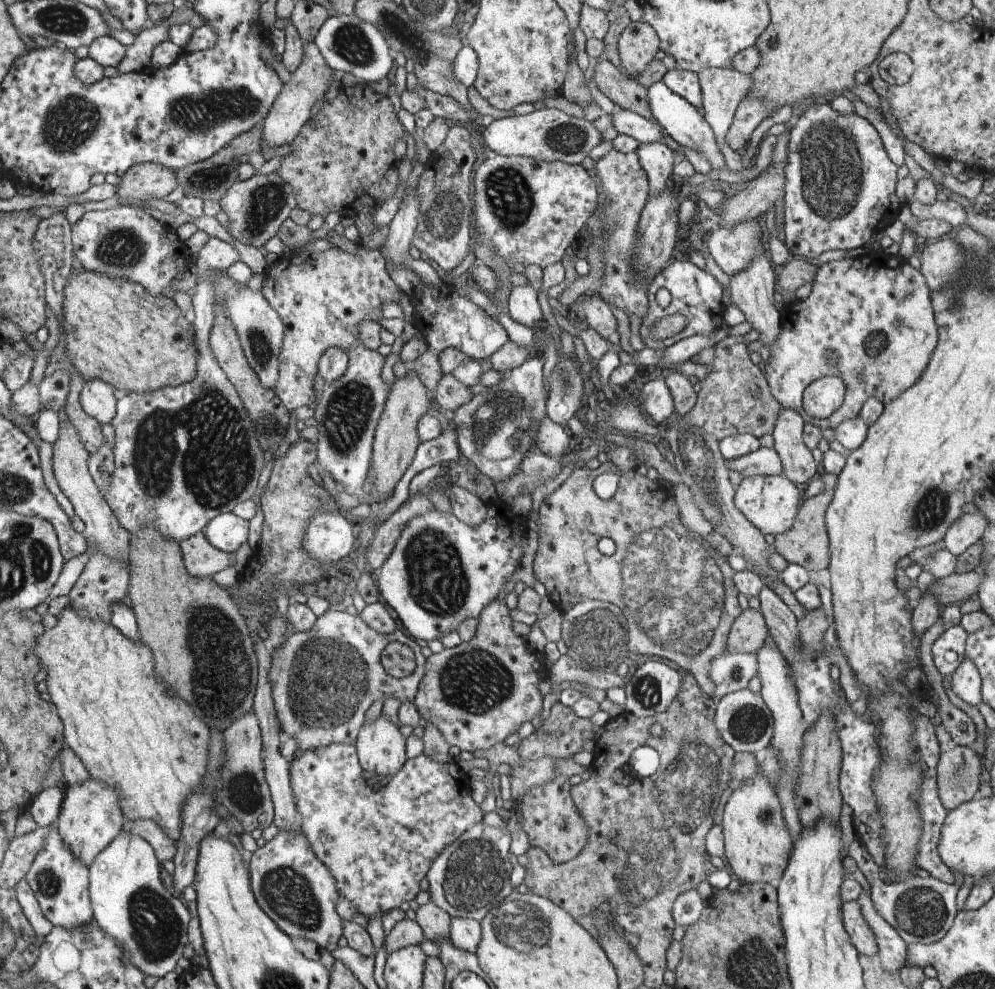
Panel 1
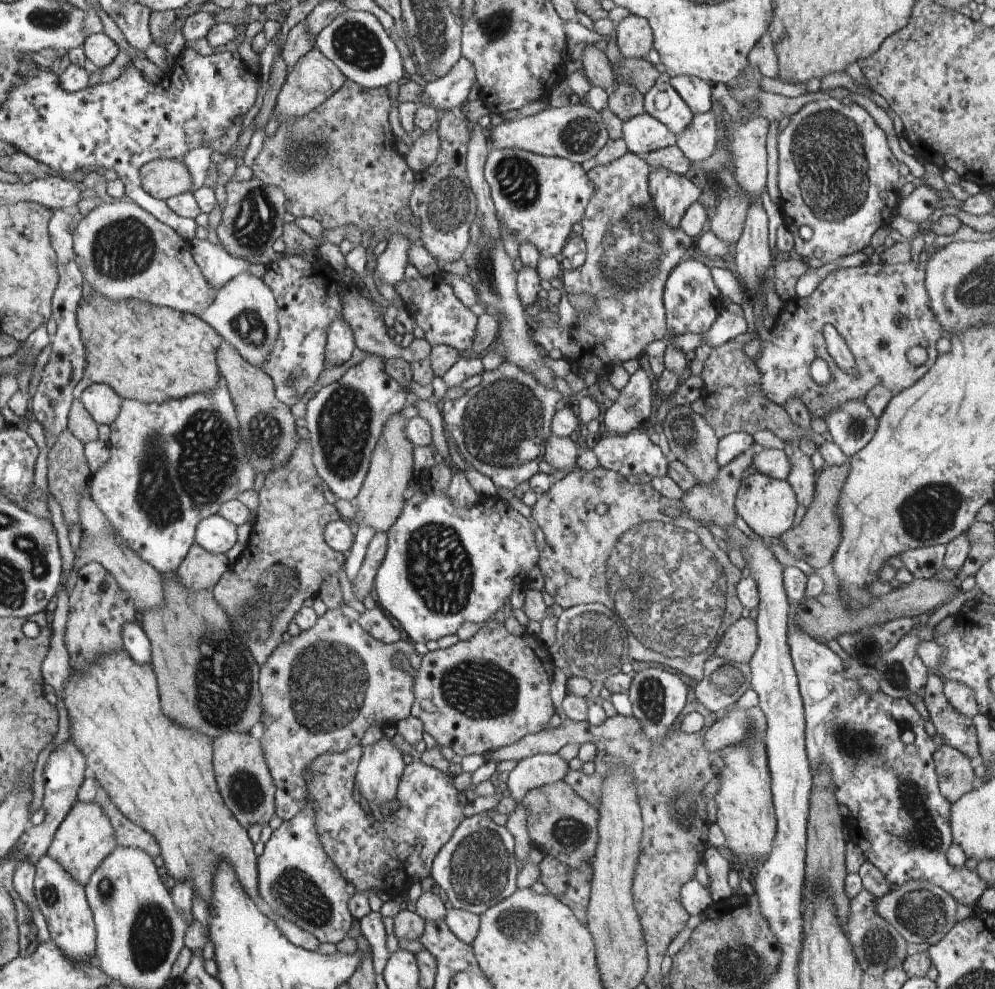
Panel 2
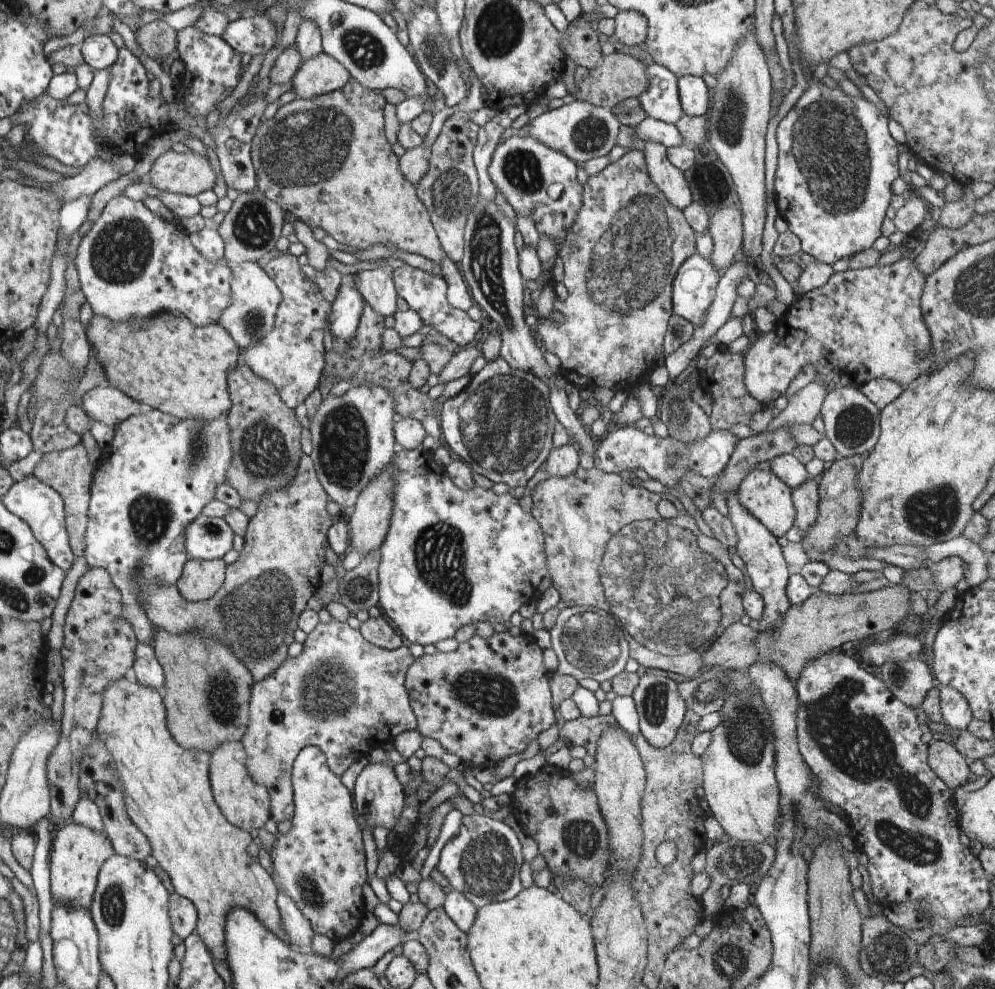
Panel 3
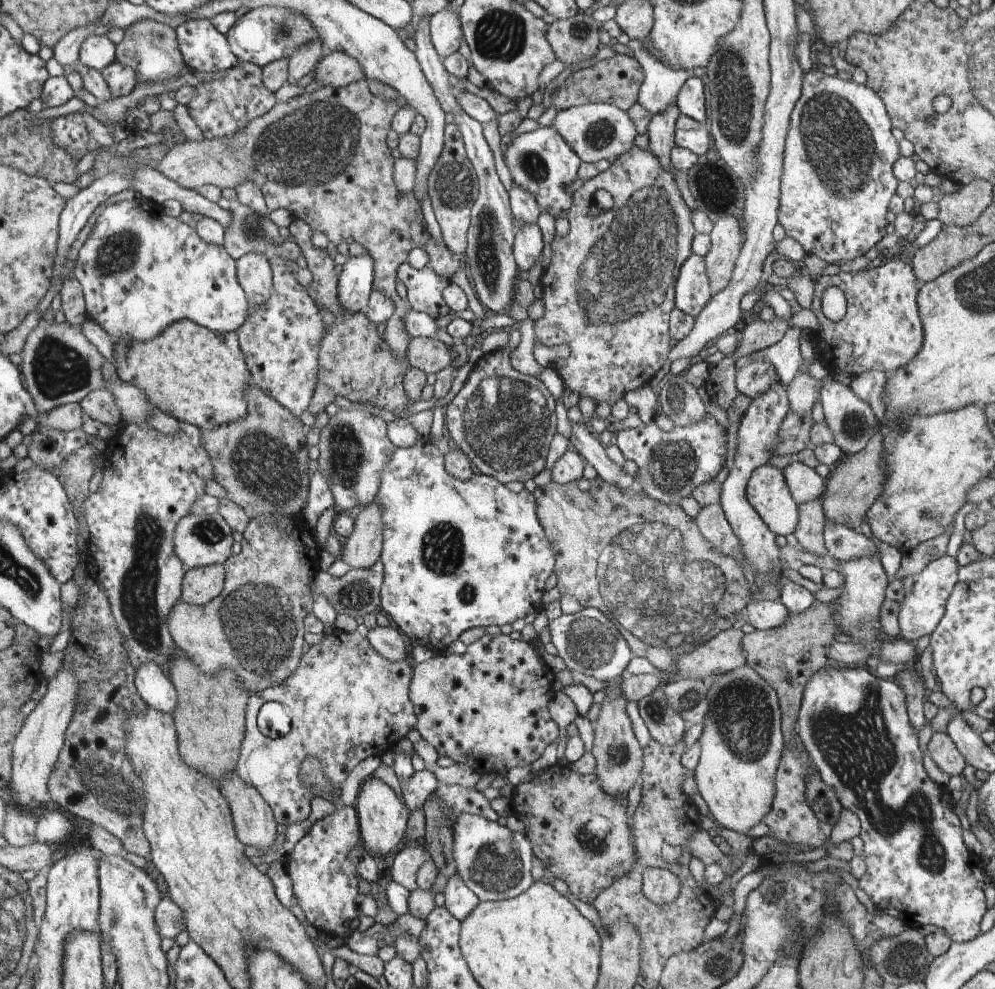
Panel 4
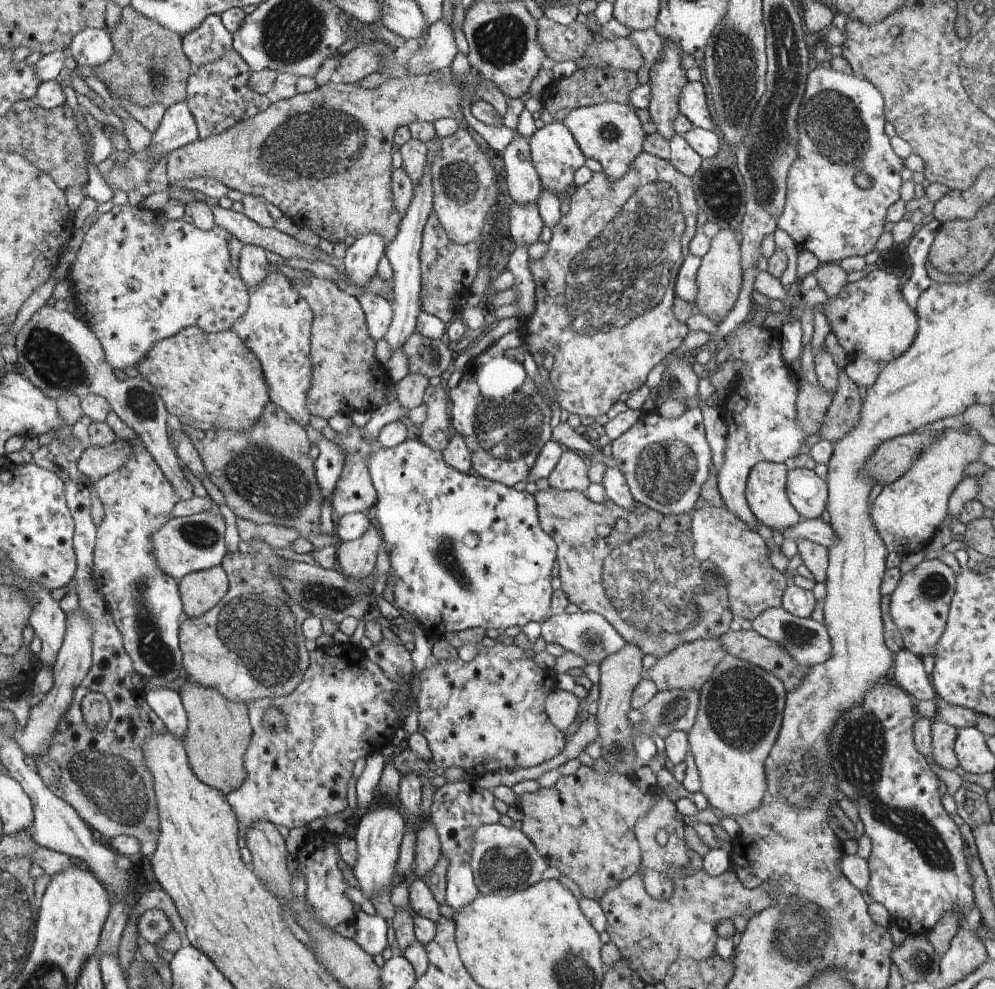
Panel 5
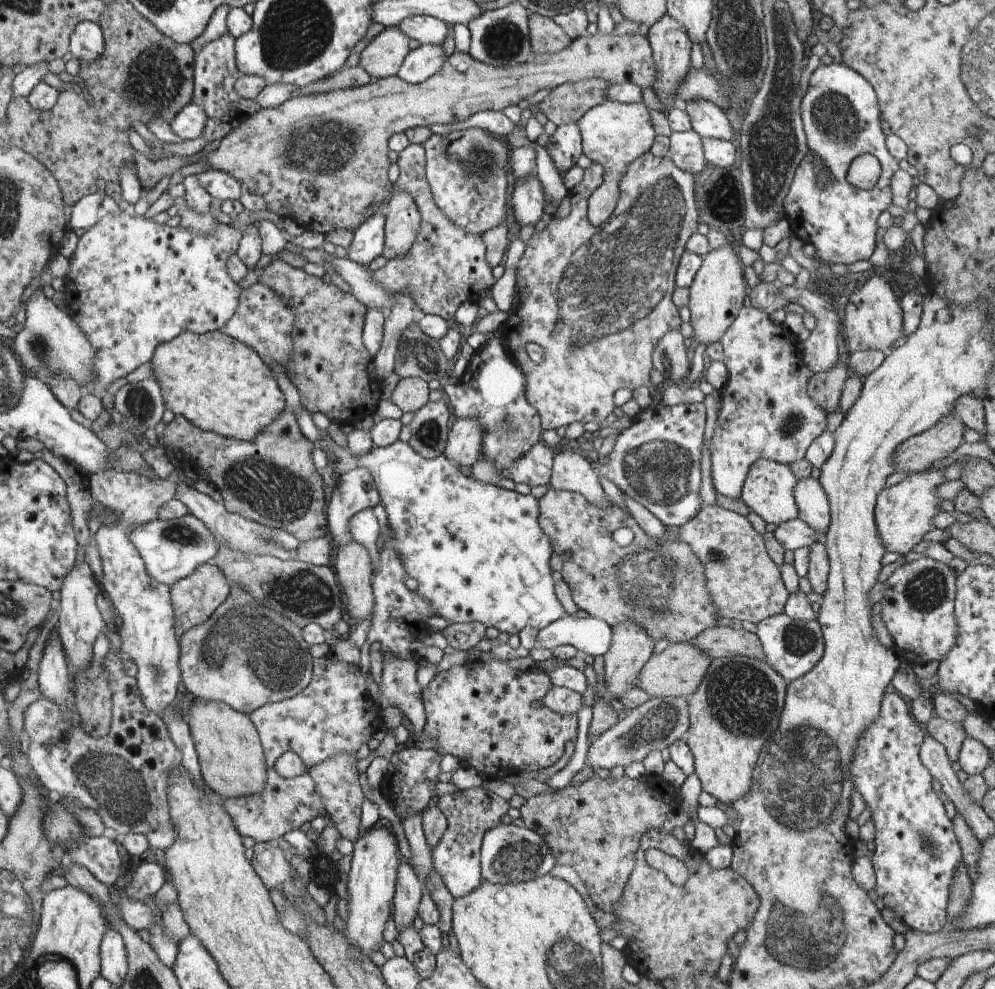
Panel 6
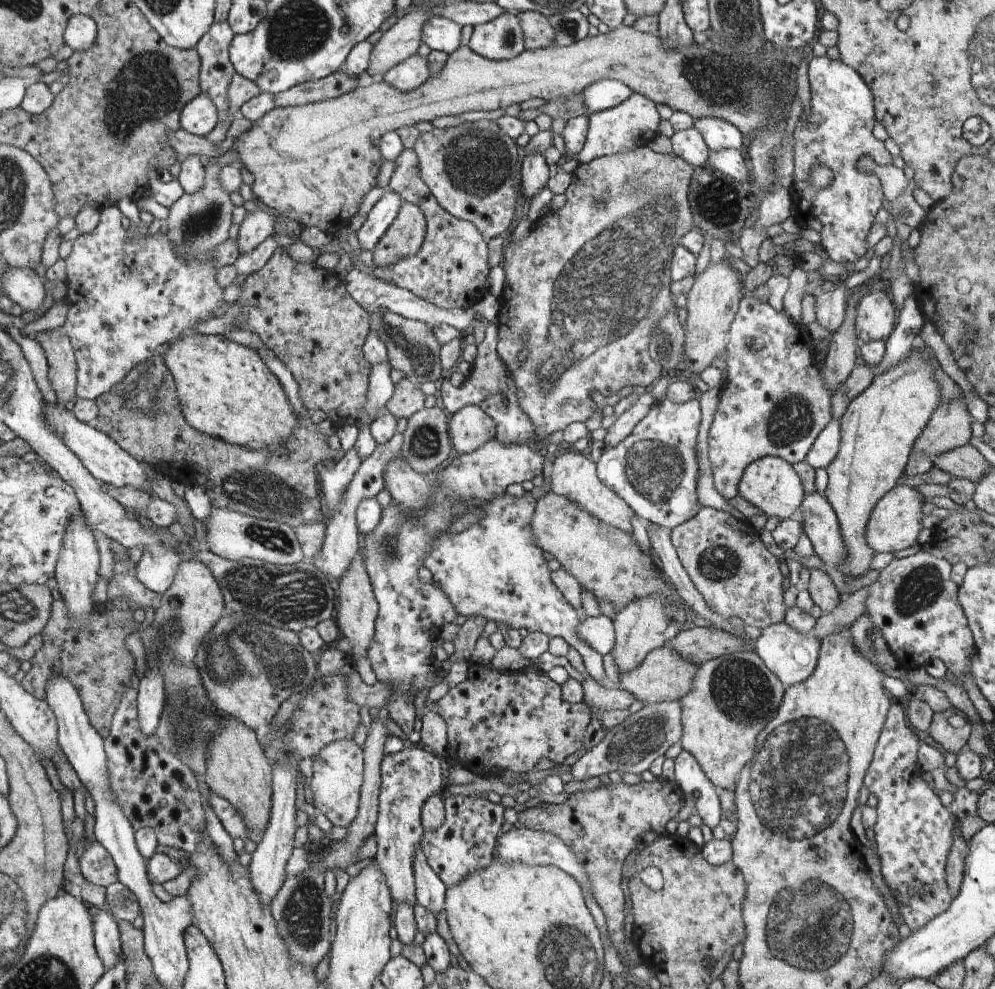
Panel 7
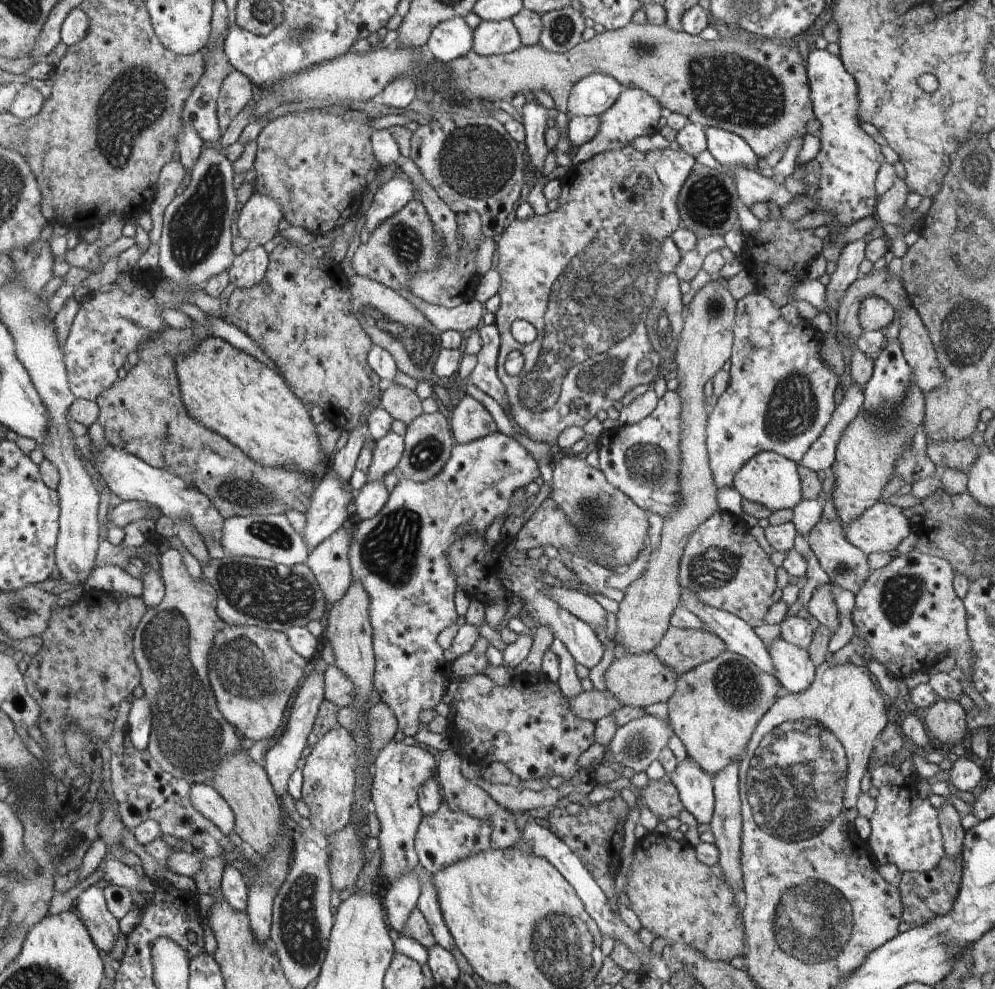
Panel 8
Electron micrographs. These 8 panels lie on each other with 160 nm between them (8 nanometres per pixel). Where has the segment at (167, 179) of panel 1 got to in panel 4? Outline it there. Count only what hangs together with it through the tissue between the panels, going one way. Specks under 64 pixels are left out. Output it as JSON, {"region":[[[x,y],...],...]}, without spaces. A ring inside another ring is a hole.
{"region":[[[364,79],[357,80],[350,83],[348,86],[338,87],[322,87],[319,90],[315,90],[312,93],[302,93],[288,99],[286,102],[277,101],[277,103],[265,114],[251,120],[243,132],[239,132],[230,139],[227,136],[222,138],[212,139],[205,138],[202,141],[187,141],[183,140],[176,142],[167,154],[160,160],[156,166],[156,170],[160,171],[166,178],[176,181],[181,187],[190,190],[197,190],[202,185],[214,185],[220,190],[224,188],[235,188],[240,180],[248,180],[255,182],[262,191],[265,198],[265,203],[270,212],[277,208],[284,208],[284,210],[290,210],[293,218],[303,220],[308,223],[308,226],[313,232],[324,232],[330,242],[333,242],[336,246],[341,242],[359,242],[368,251],[373,258],[374,267],[374,282],[373,288],[382,291],[386,296],[389,296],[396,304],[400,302],[400,296],[396,292],[397,283],[397,268],[408,261],[408,254],[413,248],[424,248],[429,242],[427,239],[428,230],[425,222],[422,222],[422,216],[420,216],[420,202],[418,200],[398,200],[400,198],[400,192],[398,187],[392,178],[392,168],[396,164],[396,159],[392,158],[391,149],[386,146],[386,136],[388,136],[388,130],[390,130],[390,122],[393,122],[394,115],[398,109],[401,109],[402,105],[408,105],[406,100],[400,95],[396,95],[396,98],[386,98],[384,96],[378,96],[369,89],[369,82]]]}

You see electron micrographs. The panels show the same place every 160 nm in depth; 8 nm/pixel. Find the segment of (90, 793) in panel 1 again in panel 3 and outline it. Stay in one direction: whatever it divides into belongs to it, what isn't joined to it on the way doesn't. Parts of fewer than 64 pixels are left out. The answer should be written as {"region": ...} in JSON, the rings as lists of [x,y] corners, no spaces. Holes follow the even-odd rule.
{"region":[[[69,820],[57,830],[51,845],[49,871],[51,896],[54,898],[54,903],[62,901],[88,909],[93,901],[98,870],[116,852],[113,849],[112,840],[104,832],[95,831]]]}

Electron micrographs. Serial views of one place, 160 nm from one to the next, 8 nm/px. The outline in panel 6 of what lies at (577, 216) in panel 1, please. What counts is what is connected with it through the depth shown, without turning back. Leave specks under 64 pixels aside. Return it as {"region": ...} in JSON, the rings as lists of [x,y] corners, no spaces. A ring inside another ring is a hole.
{"region":[[[576,123],[557,125],[554,134],[549,136],[546,148],[556,168],[564,174],[584,152],[584,139],[580,127]]]}

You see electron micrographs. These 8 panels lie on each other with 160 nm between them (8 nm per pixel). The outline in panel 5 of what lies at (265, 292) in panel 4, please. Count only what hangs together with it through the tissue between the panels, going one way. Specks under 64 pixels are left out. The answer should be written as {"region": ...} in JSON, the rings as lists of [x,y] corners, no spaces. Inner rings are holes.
{"region":[[[244,245],[239,256],[238,271],[248,289],[258,286],[270,273],[266,250],[256,245]]]}

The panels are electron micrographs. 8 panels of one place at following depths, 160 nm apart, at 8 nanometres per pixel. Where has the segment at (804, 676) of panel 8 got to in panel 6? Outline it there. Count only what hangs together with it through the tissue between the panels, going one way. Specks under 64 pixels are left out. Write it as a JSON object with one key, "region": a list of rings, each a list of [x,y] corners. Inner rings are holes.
{"region":[[[785,612],[780,613],[764,620],[761,620],[757,625],[756,634],[761,639],[762,648],[766,653],[766,662],[786,681],[792,682],[794,679],[800,678],[809,670],[812,670],[825,651],[825,640],[820,623],[817,620],[804,621],[792,620]]]}

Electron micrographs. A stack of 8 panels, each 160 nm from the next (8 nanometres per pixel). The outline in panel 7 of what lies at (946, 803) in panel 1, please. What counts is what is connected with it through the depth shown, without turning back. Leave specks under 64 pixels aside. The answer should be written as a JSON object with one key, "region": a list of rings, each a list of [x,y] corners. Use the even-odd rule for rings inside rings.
{"region":[[[952,707],[947,711],[934,713],[924,736],[943,751],[957,755],[967,746],[970,734],[970,720],[961,710]]]}

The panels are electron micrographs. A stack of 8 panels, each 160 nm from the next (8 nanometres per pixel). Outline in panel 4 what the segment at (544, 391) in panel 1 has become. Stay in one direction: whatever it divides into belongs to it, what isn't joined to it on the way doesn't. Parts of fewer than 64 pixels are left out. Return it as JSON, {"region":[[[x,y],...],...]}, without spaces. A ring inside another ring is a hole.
{"region":[[[518,327],[509,328],[510,338],[506,348],[485,355],[479,360],[470,373],[467,381],[456,394],[447,401],[445,417],[445,432],[456,442],[457,448],[463,451],[474,466],[475,472],[498,479],[503,484],[507,482],[523,482],[534,478],[544,466],[549,456],[548,446],[556,432],[556,414],[554,414],[554,398],[546,400],[546,410],[528,410],[530,406],[522,398],[522,392],[514,388],[510,392],[508,404],[504,410],[490,410],[490,402],[502,402],[502,388],[512,388],[512,382],[504,382],[502,378],[518,380],[536,386],[538,382],[533,376],[512,370],[510,354],[520,342]],[[490,378],[490,382],[484,382]]]}

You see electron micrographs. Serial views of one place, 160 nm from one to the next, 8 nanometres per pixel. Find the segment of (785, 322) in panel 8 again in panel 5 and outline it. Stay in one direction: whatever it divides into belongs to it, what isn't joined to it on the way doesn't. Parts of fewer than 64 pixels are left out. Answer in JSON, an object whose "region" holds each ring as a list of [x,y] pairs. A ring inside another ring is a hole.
{"region":[[[743,322],[720,344],[731,348],[724,363],[735,368],[731,389],[724,404],[719,406],[727,424],[727,437],[725,461],[717,474],[717,487],[725,507],[756,531],[760,520],[746,498],[749,474],[760,461],[784,463],[800,454],[806,439],[796,418],[800,388],[794,384],[793,372],[784,362],[777,331]]]}

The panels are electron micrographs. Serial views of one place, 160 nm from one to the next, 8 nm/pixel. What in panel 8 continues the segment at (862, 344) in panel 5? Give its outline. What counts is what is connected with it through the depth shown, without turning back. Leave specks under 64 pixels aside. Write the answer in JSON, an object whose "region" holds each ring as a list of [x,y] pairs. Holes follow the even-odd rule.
{"region":[[[866,298],[859,311],[859,324],[863,332],[885,331],[892,323],[895,309],[883,298]]]}

